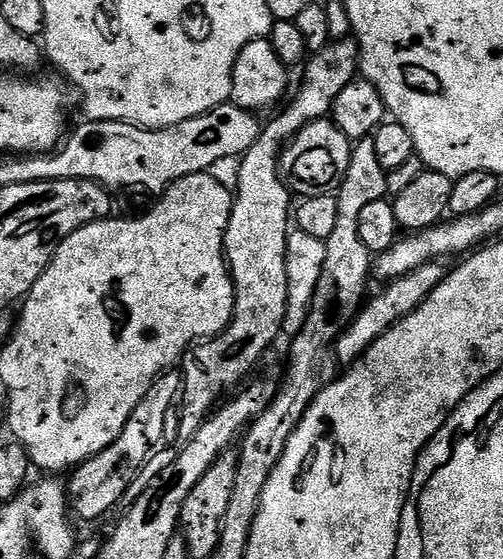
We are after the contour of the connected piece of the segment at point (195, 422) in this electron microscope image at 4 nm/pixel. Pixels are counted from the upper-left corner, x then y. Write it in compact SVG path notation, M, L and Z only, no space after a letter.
M351 38L329 42L328 46L307 60L307 65L304 84L293 97L292 104L269 123L265 122L260 139L250 145L245 155L239 156L240 168L236 171L234 202L228 231L224 234L224 254L232 272L232 284L236 286L236 304L226 330L197 342L184 352L182 406L179 408L181 436L194 434L217 403L241 386L240 379L247 380L253 374L252 366L267 353L268 346L276 338L281 338L284 330L286 245L294 196L280 177L282 145L291 141L306 125L331 116L334 101L338 101L338 93L342 93L342 89L346 89L346 85L357 78L357 44Z

